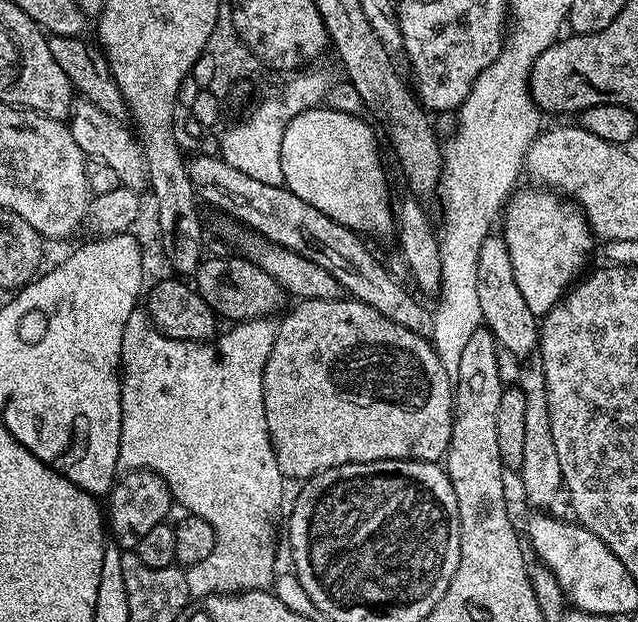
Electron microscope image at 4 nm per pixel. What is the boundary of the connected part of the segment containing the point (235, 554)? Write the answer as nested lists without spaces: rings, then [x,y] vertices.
[[[139,307],[132,311],[128,319],[128,327],[124,327],[124,343],[122,344],[122,434],[120,435],[120,451],[118,464],[123,470],[150,469],[158,473],[170,485],[170,496],[175,502],[183,505],[185,512],[191,517],[204,519],[214,532],[212,555],[204,559],[204,563],[196,563],[192,571],[186,573],[186,582],[191,598],[205,599],[220,593],[246,593],[249,589],[266,589],[274,577],[274,512],[282,505],[282,484],[284,478],[276,463],[274,448],[270,442],[268,423],[264,415],[264,395],[262,380],[264,367],[268,363],[268,355],[272,355],[272,343],[276,343],[277,324],[273,320],[257,317],[254,321],[239,321],[229,326],[230,330],[219,332],[213,343],[204,341],[181,341],[165,337],[150,323],[150,314]]]

